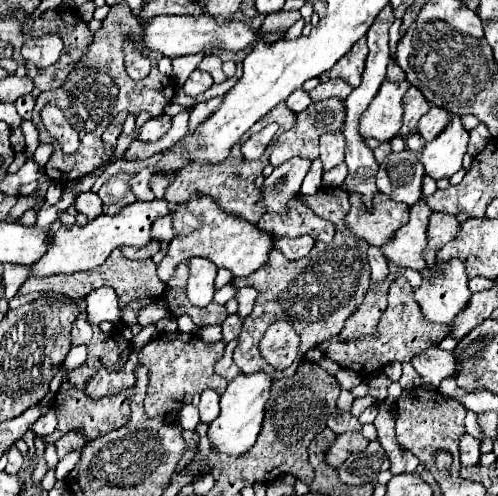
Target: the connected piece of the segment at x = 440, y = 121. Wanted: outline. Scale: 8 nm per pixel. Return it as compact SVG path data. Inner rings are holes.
M431 106L431 110L419 120L417 132L419 132L421 138L425 138L427 142L431 142L433 138L437 138L447 128L449 122L451 122L451 114L447 114L439 106Z

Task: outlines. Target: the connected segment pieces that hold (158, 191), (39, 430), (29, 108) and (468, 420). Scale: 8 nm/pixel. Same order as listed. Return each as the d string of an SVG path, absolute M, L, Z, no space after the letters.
M153 174L153 178L151 178L151 190L153 190L153 194L155 194L155 198L163 198L163 194L165 194L165 188L167 188L167 184L173 180L175 176L155 176Z
M49 408L49 412L43 414L43 416L41 416L33 426L31 426L31 430L33 430L35 436L47 436L47 434L51 434L51 432L55 430L55 424L57 424L55 410Z
M25 94L25 96L21 96L17 102L15 102L15 106L17 106L17 112L25 118L25 120L31 120L33 118L33 108L35 108L35 96L31 96L31 94Z
M467 410L467 414L465 414L465 429L468 434L481 440L481 429L477 422L477 414L471 410Z

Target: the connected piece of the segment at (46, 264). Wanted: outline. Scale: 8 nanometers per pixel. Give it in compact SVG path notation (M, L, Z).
M167 200L133 202L127 208L123 208L117 216L99 216L83 228L79 228L77 224L71 230L67 230L65 226L59 226L57 230L53 230L55 244L51 244L51 252L47 252L47 256L43 256L43 260L39 260L39 264L31 266L33 276L45 278L45 276L59 274L59 272L71 274L75 270L97 268L111 254L113 248L121 248L125 244L127 246L147 246L151 240L155 240L151 236L153 222L157 218L163 218L165 214L169 214Z

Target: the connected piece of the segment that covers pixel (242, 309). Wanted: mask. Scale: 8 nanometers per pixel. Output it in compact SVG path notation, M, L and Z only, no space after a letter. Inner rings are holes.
M239 288L237 300L239 300L239 312L237 312L237 314L239 314L241 318L249 316L251 310L253 310L253 304L255 304L255 300L257 300L255 288Z

